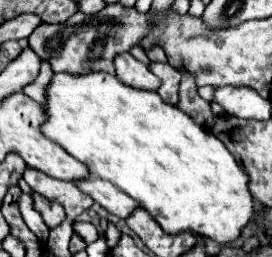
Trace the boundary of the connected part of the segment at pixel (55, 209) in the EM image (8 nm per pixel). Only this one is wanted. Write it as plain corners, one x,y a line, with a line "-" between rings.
34,193
32,197
34,197
34,205
36,205
38,211
42,213
42,219
44,219
44,223
46,223
48,227
56,227
56,225
60,225
60,223
64,221
66,213
64,213
64,209
62,209
58,203
48,201
48,199
40,197
38,193

